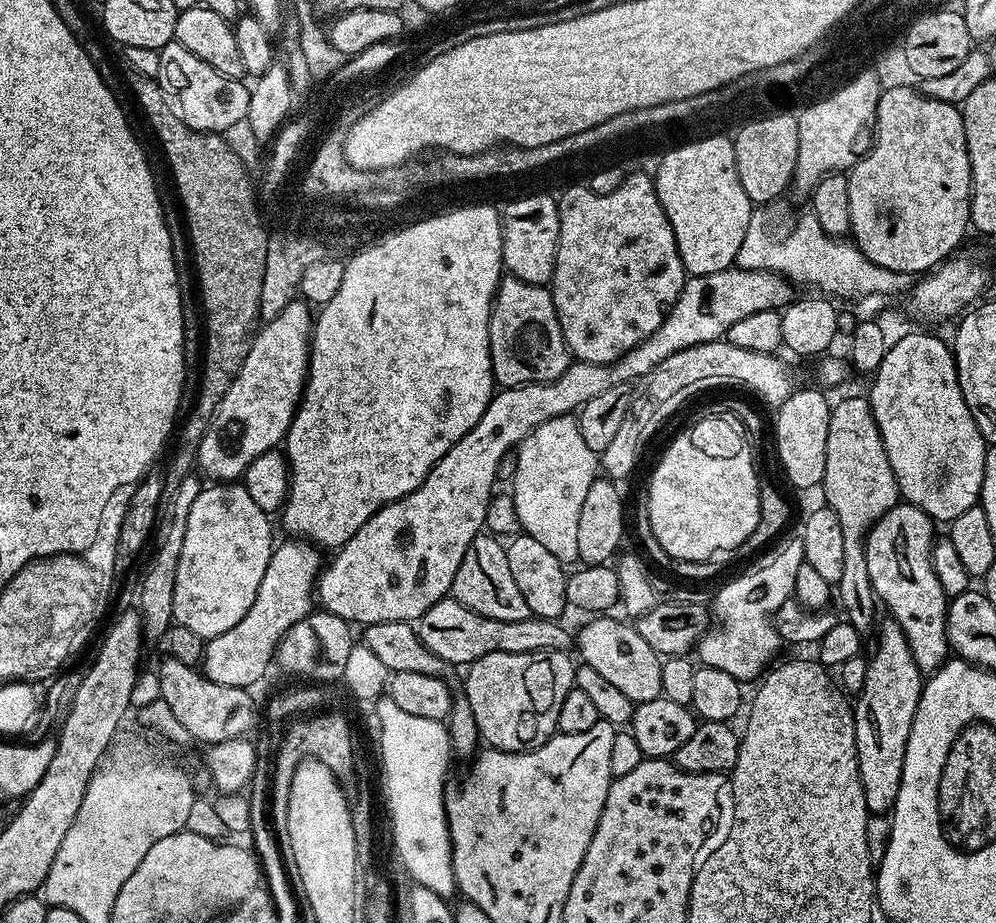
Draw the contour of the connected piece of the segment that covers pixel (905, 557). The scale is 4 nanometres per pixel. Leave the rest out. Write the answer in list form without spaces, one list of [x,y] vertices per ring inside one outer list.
[[[907,502],[897,503],[882,519],[868,532],[866,546],[866,566],[870,569],[870,582],[876,591],[877,601],[888,607],[887,615],[895,620],[896,624],[906,634],[906,642],[914,654],[914,662],[921,673],[932,674],[936,669],[945,667],[950,656],[948,635],[946,634],[946,618],[948,617],[949,597],[942,590],[942,582],[932,569],[932,536],[934,521],[922,509],[916,508]]]

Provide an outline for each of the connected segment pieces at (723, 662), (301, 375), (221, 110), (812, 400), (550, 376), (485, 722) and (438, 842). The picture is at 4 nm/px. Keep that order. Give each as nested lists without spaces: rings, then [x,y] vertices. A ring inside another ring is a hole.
[[[799,534],[787,536],[785,535],[783,538],[777,539],[755,561],[757,564],[749,572],[744,572],[741,576],[736,576],[733,580],[726,581],[717,590],[716,601],[710,604],[711,619],[714,623],[694,648],[694,656],[695,654],[697,656],[695,656],[695,659],[703,667],[723,670],[725,674],[730,674],[734,679],[747,682],[747,680],[754,679],[753,681],[755,681],[757,678],[763,677],[769,665],[777,659],[777,657],[775,658],[776,651],[782,648],[782,641],[773,626],[773,612],[776,611],[776,608],[782,606],[782,602],[794,596],[795,578],[797,577],[798,568],[804,563],[802,538]]]
[[[297,298],[289,302],[286,310],[282,310],[257,331],[250,346],[250,354],[246,354],[246,362],[242,362],[242,370],[238,370],[230,390],[226,390],[222,402],[212,415],[212,423],[202,438],[200,449],[196,451],[199,471],[205,477],[208,475],[209,481],[239,481],[250,462],[258,458],[258,454],[273,451],[287,437],[292,419],[296,417],[296,408],[304,394],[304,383],[308,381],[308,354],[312,350],[313,327],[313,309],[303,299]]]
[[[175,42],[159,49],[159,81],[167,95],[174,101],[181,118],[199,132],[227,133],[227,128],[235,124],[243,125],[248,119],[250,88],[243,79],[235,80],[226,74],[218,74],[214,66],[202,62],[195,54],[190,54],[186,46]]]
[[[797,387],[775,409],[776,448],[784,472],[791,484],[798,488],[819,487],[825,474],[826,437],[829,434],[830,414],[832,404],[823,396],[825,393],[819,387]]]
[[[505,275],[492,298],[488,333],[490,334],[488,356],[492,360],[492,378],[500,388],[517,388],[523,384],[545,384],[556,380],[568,369],[570,363],[568,344],[564,341],[562,326],[558,322],[552,293],[543,284],[522,282],[517,276]]]
[[[546,650],[545,652],[527,652],[526,654],[506,654],[505,652],[495,652],[494,654],[486,654],[486,658],[478,658],[473,664],[467,665],[464,676],[464,686],[462,693],[470,702],[470,707],[474,712],[474,719],[477,722],[477,729],[480,732],[479,739],[483,741],[489,748],[497,748],[503,752],[529,752],[535,748],[541,748],[547,740],[557,735],[556,723],[558,722],[558,710],[562,710],[562,698],[566,698],[566,694],[574,687],[576,678],[576,668],[572,660],[568,657],[567,651],[555,652],[554,650]]]
[[[387,698],[377,699],[374,707],[376,720],[380,723],[380,776],[384,779],[384,800],[392,819],[392,844],[396,847],[396,856],[408,871],[413,885],[434,890],[443,900],[451,901],[458,889],[452,869],[452,839],[444,809],[448,763],[454,760],[447,723],[434,718],[418,718]]]

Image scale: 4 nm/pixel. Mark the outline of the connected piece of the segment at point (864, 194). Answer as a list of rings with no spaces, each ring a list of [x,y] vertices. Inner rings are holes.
[[[888,88],[880,93],[878,110],[876,111],[876,131],[869,152],[857,162],[848,176],[850,186],[850,229],[851,239],[860,252],[870,261],[884,266],[889,270],[910,272],[913,274],[927,274],[936,265],[943,264],[961,247],[964,235],[970,232],[972,215],[970,214],[970,202],[972,201],[972,171],[970,170],[970,154],[966,146],[966,130],[964,129],[964,113],[957,105],[938,102],[934,98],[925,96],[923,92],[912,88]]]

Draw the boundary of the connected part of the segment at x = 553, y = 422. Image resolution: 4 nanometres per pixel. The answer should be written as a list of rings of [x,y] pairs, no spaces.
[[[573,415],[555,416],[539,424],[523,443],[518,446],[515,461],[517,468],[512,479],[511,493],[515,500],[521,529],[532,538],[539,540],[550,553],[563,564],[577,561],[578,556],[578,517],[583,499],[598,476],[598,456],[582,438],[578,421]]]

